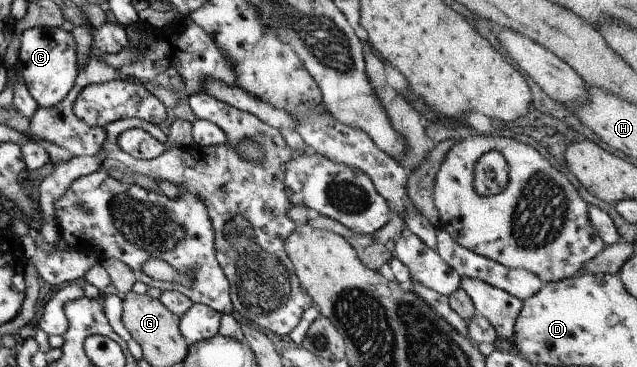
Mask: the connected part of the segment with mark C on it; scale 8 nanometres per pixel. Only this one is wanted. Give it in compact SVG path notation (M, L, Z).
M31 27L20 36L19 62L17 68L31 98L38 107L52 107L73 87L78 72L73 37L63 27Z

